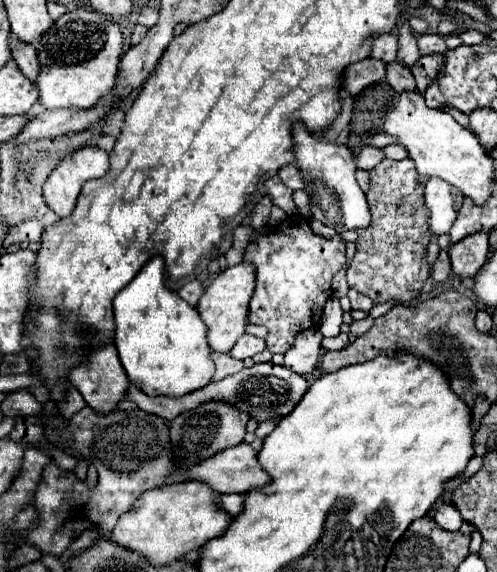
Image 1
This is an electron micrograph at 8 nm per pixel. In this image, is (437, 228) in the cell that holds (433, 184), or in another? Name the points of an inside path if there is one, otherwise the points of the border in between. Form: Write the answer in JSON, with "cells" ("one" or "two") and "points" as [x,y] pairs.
{"cells":"one","points":[[442,195]]}

